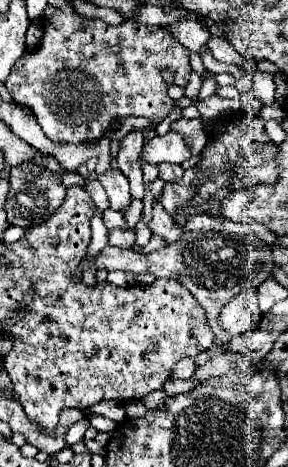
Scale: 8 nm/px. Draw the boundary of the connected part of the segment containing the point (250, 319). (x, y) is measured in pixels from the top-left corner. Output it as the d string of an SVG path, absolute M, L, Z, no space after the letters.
M251 288L247 292L239 292L233 296L219 314L219 326L227 330L231 336L237 336L241 332L247 332L257 326L261 318L259 302L257 302L257 288Z

